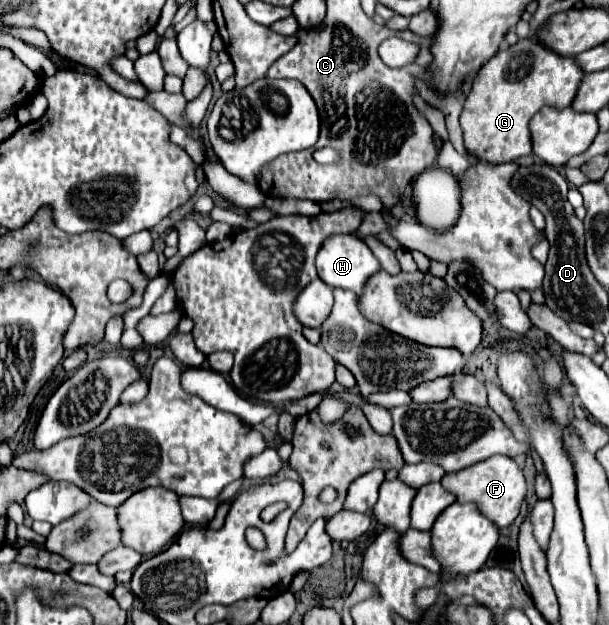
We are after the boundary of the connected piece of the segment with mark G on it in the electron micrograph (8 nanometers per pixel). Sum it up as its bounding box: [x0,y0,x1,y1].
[460,38,584,164]

